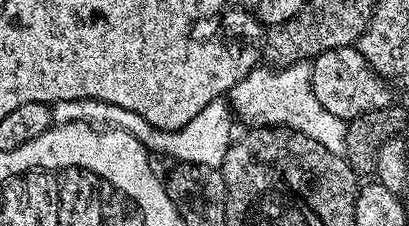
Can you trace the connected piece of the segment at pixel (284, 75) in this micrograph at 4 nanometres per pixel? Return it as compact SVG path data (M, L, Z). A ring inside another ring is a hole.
M299 60L297 64L285 64L277 68L264 67L258 66L228 91L226 99L235 119L248 124L250 129L269 126L293 128L306 134L306 138L314 138L314 142L322 142L326 150L343 153L348 121L338 118L338 114L330 114L330 110L326 110L326 106L322 106L322 102L314 98L312 88L308 85L312 73L311 63Z

